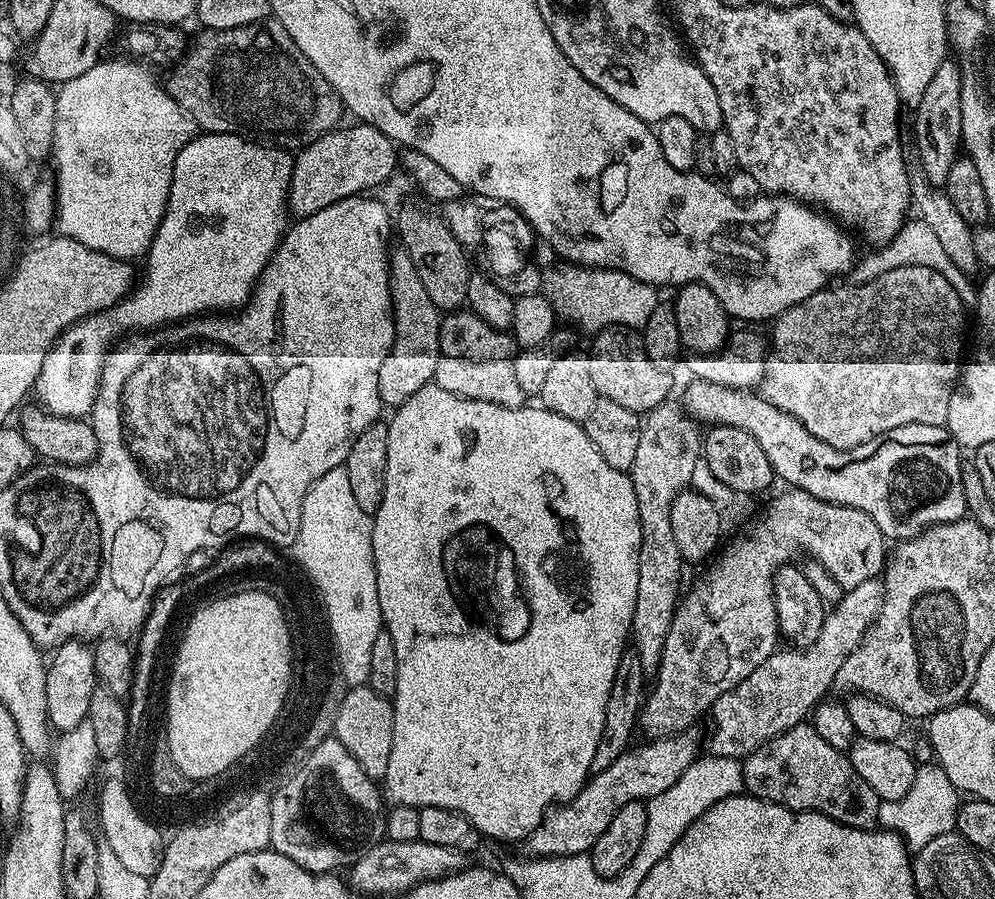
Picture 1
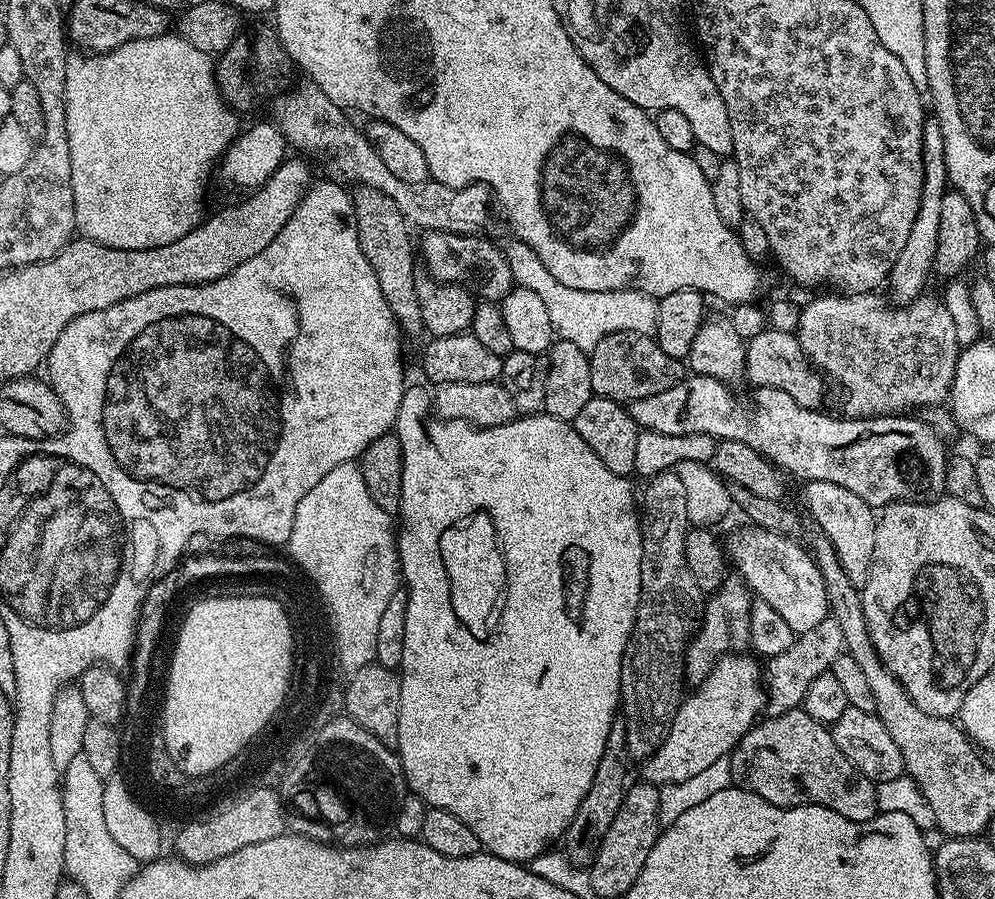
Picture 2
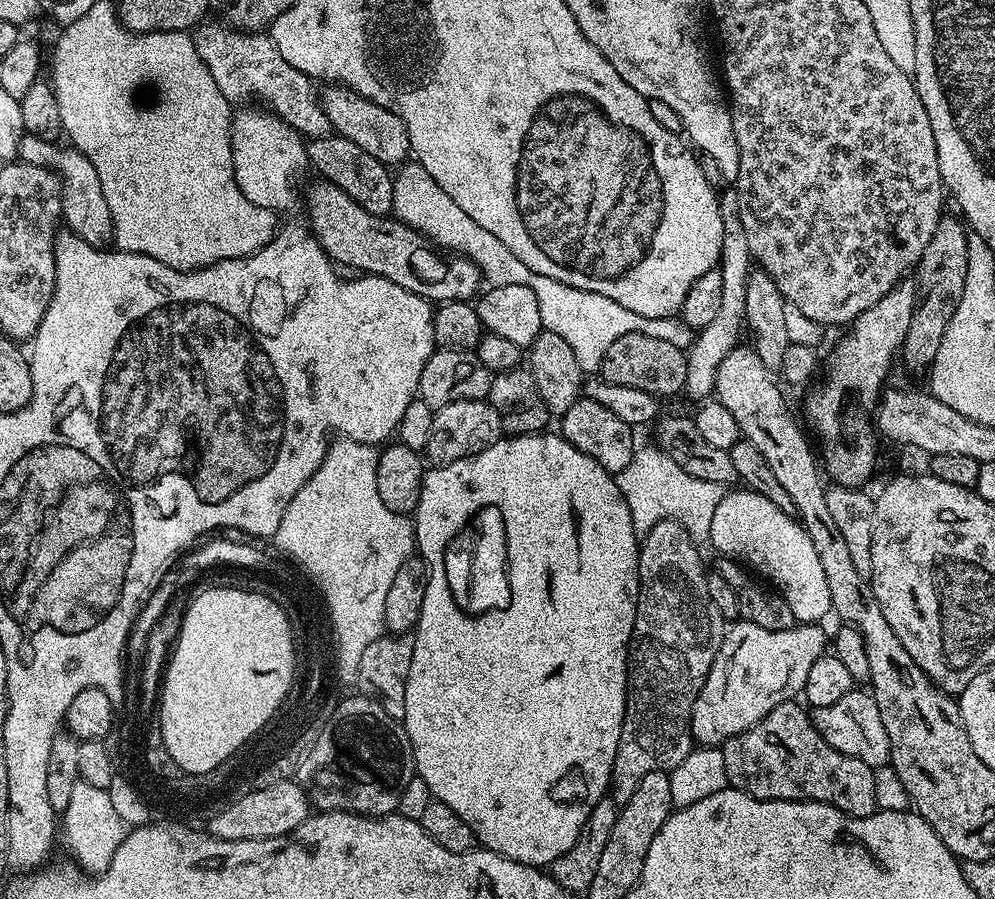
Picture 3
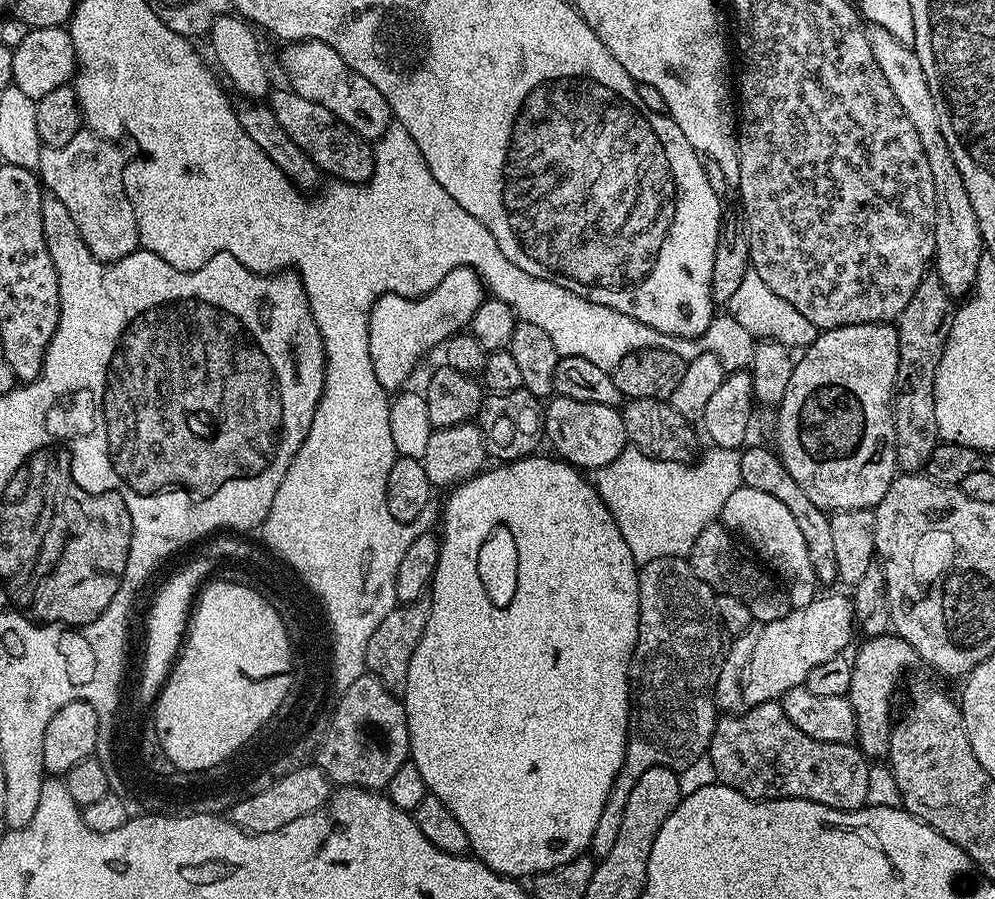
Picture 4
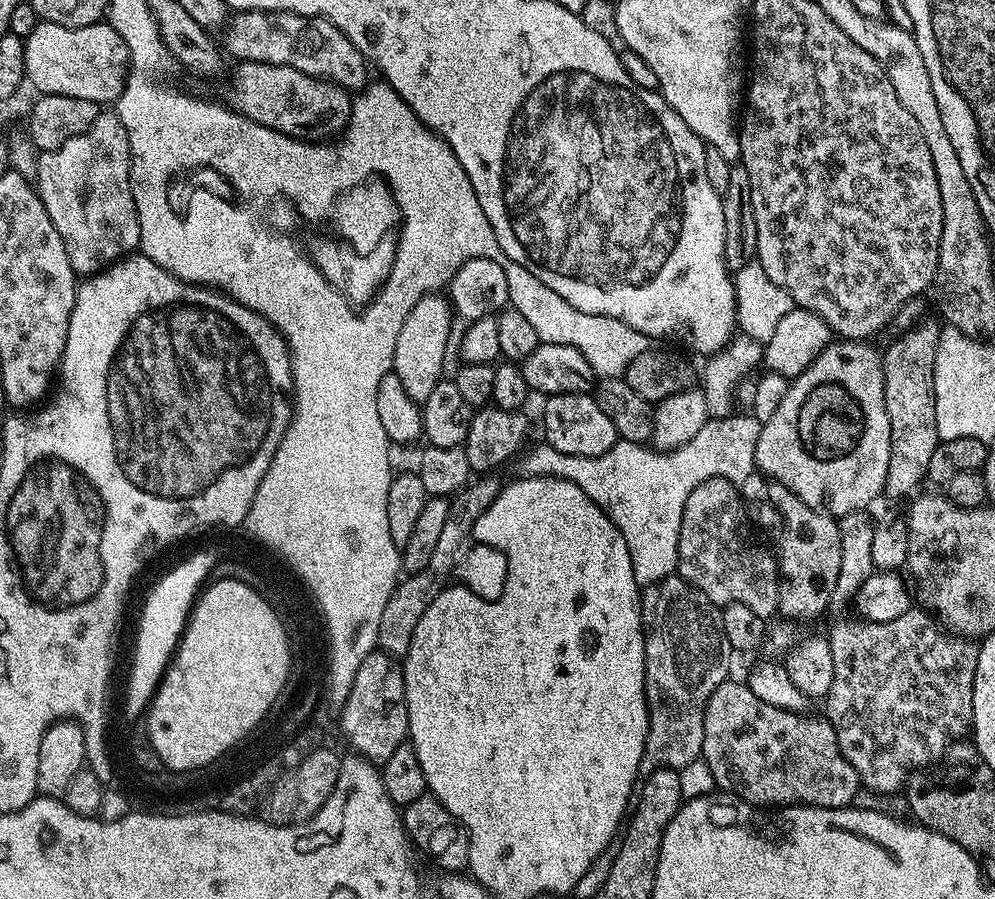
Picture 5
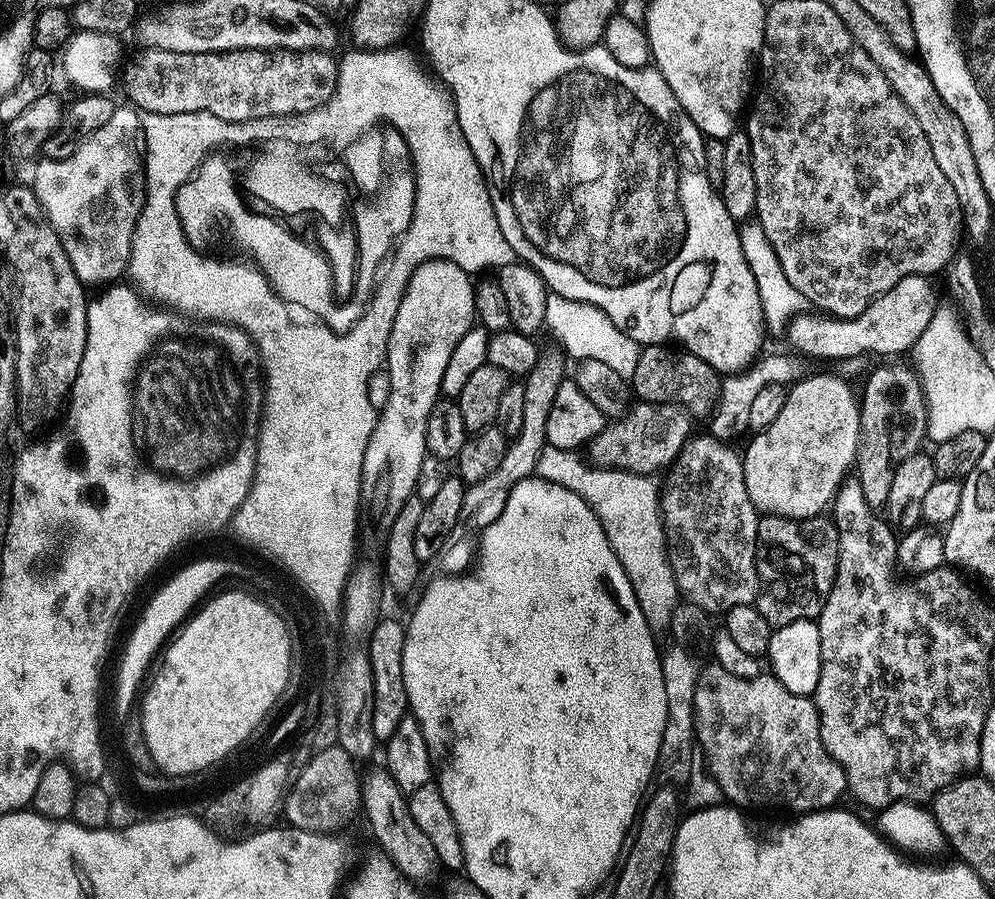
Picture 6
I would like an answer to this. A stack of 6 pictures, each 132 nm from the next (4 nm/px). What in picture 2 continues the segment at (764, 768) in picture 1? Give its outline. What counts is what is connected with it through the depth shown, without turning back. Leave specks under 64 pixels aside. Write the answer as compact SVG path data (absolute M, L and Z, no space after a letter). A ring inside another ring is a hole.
M803 707L768 716L753 724L730 753L732 782L735 787L766 798L774 806L793 808L803 804L826 806L842 818L864 824L878 815L876 781L862 774L838 750L829 725L806 714Z

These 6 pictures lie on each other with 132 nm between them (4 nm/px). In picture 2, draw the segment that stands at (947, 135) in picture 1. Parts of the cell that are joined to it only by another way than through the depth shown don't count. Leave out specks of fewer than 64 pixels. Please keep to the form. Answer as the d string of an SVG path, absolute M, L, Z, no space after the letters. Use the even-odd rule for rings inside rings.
M934 118L924 121L922 130L922 198L918 206L918 214L914 218L914 226L910 226L910 238L906 238L906 246L902 254L898 254L898 262L894 262L892 273L888 275L886 288L892 291L891 299L897 305L914 302L925 293L928 275L933 275L934 254L938 250L938 218L942 211L942 198L949 187L946 170L946 142L942 142L942 126Z

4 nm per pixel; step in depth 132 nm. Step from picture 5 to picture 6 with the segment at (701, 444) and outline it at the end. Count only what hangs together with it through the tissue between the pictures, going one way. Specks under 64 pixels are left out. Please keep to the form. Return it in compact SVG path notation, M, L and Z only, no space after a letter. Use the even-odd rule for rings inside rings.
M545 444L543 479L566 486L566 490L574 490L574 494L581 496L594 510L596 517L604 523L610 546L614 554L618 554L618 562L622 562L622 570L626 570L630 586L634 586L634 598L638 598L638 606L642 606L646 622L653 630L666 628L672 622L678 606L678 589L668 557L668 539L664 533L661 485L660 488L656 485L655 475L643 476L621 468L597 466L587 459L584 461L580 455L576 450Z

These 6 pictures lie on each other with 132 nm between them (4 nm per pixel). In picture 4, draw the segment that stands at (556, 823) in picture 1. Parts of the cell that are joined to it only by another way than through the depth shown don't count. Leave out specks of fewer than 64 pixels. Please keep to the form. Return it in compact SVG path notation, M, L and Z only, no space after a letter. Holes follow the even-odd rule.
M817 595L810 606L793 608L778 622L753 626L743 636L735 637L726 652L716 683L716 703L724 710L776 702L785 692L807 681L814 666L841 655L854 636L852 601L847 595Z

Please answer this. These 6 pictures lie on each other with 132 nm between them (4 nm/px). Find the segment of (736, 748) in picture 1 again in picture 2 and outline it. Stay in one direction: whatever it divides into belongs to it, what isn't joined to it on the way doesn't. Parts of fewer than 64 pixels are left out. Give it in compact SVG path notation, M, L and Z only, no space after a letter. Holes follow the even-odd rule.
M829 614L822 622L818 622L818 626L814 626L814 630L799 633L790 650L771 657L766 664L767 715L777 716L792 708L801 707L806 698L806 690L810 690L814 678L831 669L832 663L842 654L843 648L842 630L835 617Z

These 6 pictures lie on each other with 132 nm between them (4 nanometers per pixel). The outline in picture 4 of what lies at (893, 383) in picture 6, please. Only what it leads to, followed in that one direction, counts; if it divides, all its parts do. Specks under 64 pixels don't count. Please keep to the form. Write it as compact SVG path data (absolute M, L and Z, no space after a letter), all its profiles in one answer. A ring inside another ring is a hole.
M935 274L918 282L914 298L902 310L896 324L898 334L898 374L892 401L892 417L896 423L896 463L905 473L916 474L927 465L938 443L934 418L934 378L942 358L944 344L952 329L954 297Z

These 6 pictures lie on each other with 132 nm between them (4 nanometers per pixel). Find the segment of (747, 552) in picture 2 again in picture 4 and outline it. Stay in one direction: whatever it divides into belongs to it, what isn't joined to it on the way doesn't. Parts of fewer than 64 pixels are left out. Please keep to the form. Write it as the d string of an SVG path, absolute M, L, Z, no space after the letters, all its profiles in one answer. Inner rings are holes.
M741 486L734 490L734 494L730 494L730 498L726 498L726 506L722 506L719 519L729 532L741 537L744 535L749 540L753 548L751 551L761 561L769 560L773 564L771 567L784 591L788 593L788 600L793 608L810 606L810 602L818 595L818 581L810 562L810 550L806 550L806 542L790 510L786 510L786 506L782 506L782 502L774 498L774 494Z

